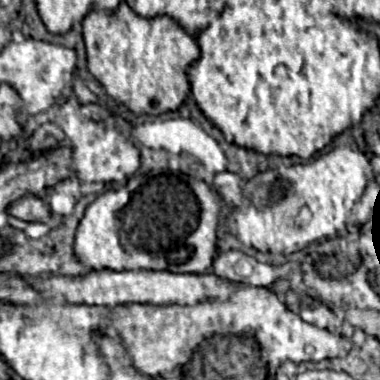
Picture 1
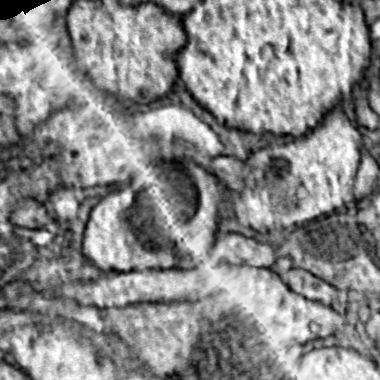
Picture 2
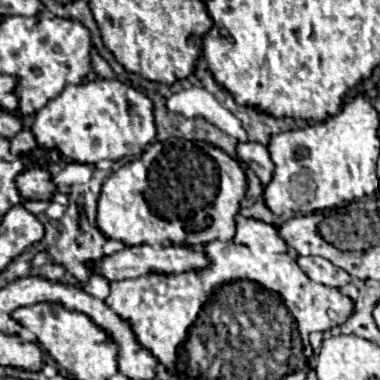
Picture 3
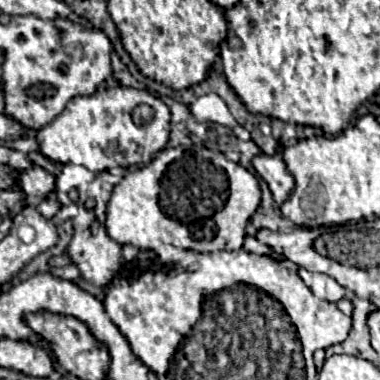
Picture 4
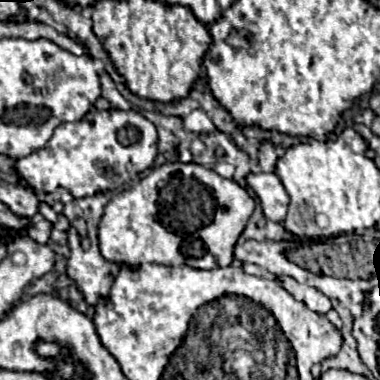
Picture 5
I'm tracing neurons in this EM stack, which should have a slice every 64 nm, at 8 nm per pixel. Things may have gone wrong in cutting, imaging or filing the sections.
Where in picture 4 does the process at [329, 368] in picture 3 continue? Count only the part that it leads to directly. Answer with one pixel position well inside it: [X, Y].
[345, 379]

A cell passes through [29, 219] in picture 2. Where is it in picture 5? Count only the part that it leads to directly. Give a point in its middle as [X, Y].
[23, 202]

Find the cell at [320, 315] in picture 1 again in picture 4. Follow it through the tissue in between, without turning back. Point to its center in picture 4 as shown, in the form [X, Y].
[323, 286]

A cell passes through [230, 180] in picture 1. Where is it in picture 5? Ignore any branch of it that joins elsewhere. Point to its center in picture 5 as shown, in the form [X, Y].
[270, 191]

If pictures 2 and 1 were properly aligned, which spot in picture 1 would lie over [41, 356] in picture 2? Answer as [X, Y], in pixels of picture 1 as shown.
[27, 348]

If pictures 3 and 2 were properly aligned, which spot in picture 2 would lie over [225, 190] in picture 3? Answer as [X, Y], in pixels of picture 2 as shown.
[205, 205]

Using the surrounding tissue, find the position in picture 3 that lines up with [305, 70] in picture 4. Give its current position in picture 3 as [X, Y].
[290, 55]

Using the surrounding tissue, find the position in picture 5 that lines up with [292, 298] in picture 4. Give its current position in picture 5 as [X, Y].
[285, 313]

